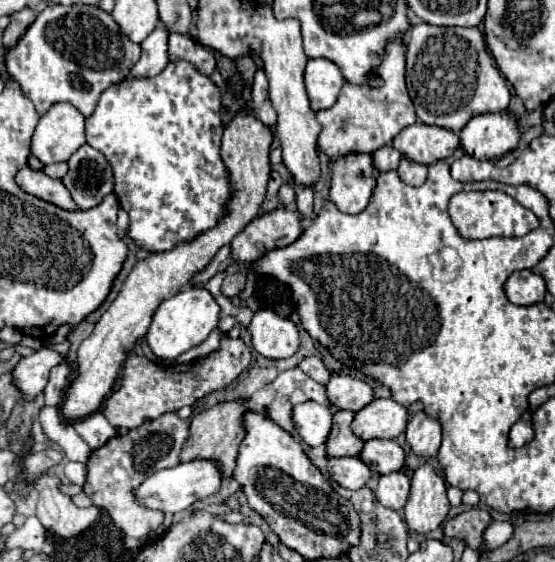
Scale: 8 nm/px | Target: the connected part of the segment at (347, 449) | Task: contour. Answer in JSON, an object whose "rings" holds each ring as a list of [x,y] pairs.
{"rings":[[[338,410],[334,414],[332,432],[330,432],[330,438],[326,440],[326,452],[330,458],[332,456],[358,456],[362,452],[364,440],[352,432],[354,416],[356,414],[350,410]]]}

